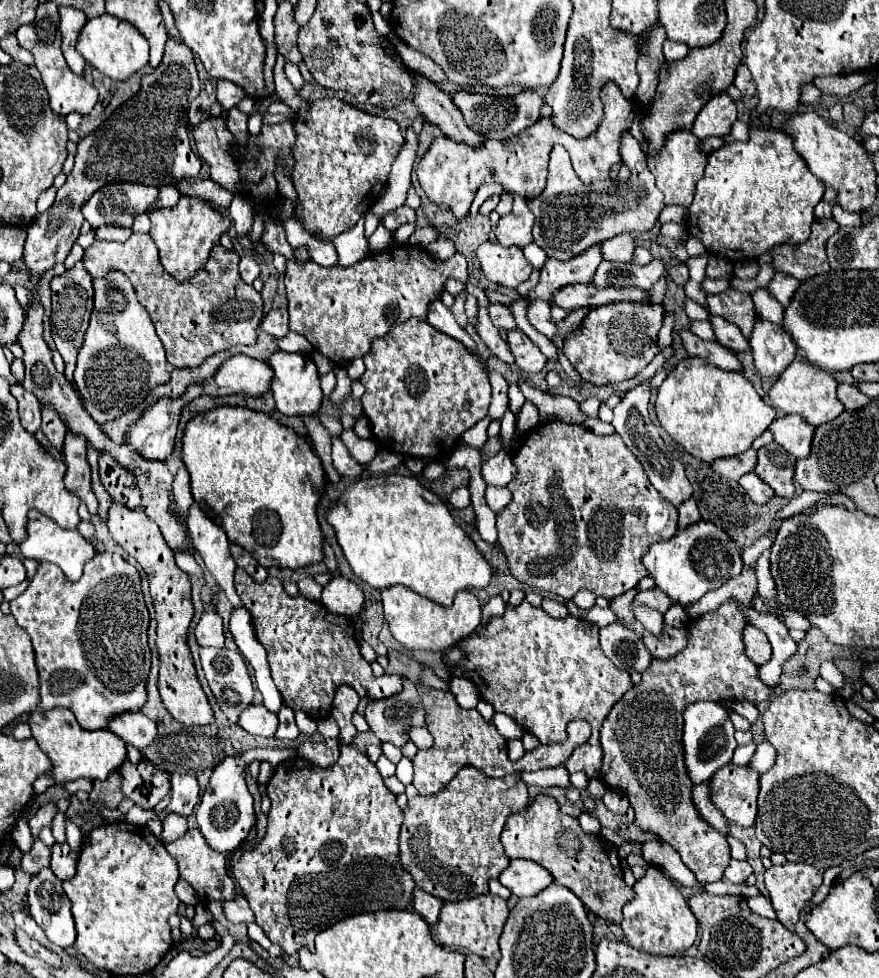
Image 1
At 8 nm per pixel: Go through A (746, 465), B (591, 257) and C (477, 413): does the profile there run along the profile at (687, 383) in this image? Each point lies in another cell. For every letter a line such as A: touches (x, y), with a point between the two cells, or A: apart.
A: touches (731, 456)
B: apart
C: apart

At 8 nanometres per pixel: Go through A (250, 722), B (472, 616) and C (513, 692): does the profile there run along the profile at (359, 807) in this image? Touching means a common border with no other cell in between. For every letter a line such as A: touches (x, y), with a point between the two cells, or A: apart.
A: apart
B: apart
C: apart

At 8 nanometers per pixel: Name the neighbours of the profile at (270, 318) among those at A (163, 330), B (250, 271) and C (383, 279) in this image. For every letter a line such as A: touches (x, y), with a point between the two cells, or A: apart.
A: touches (261, 320)
B: apart
C: touches (288, 317)

